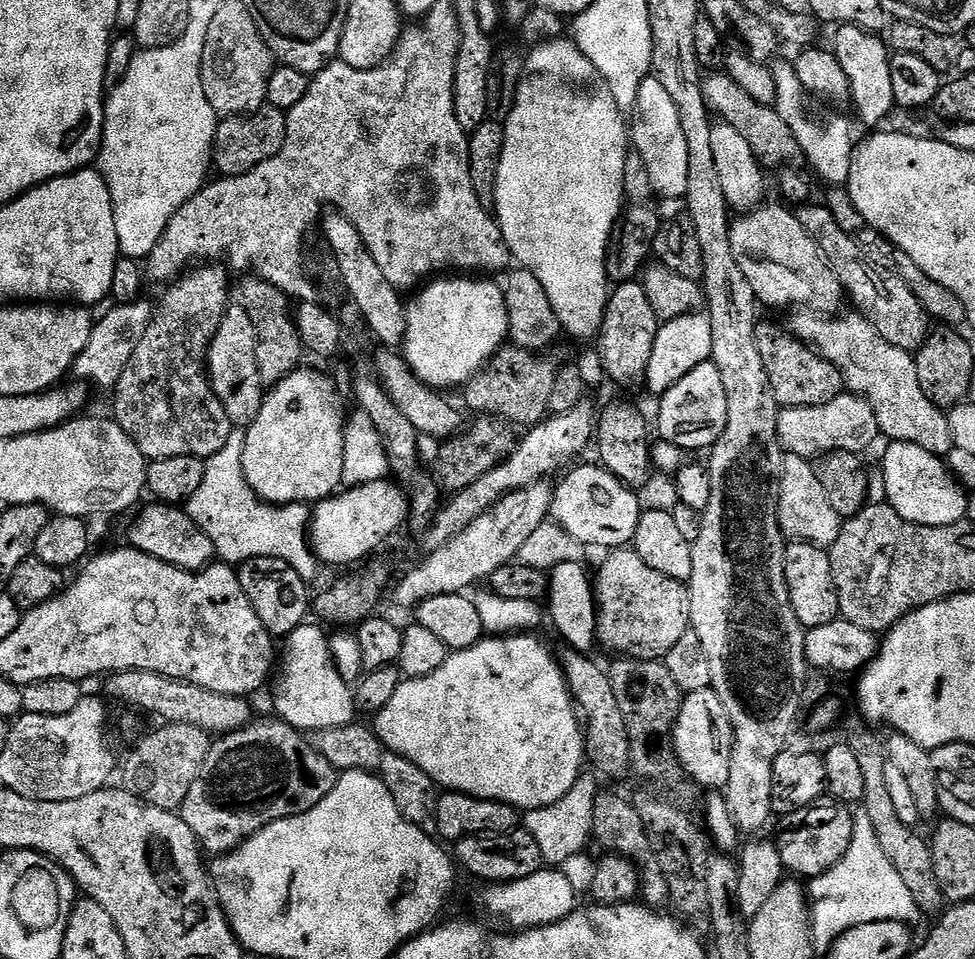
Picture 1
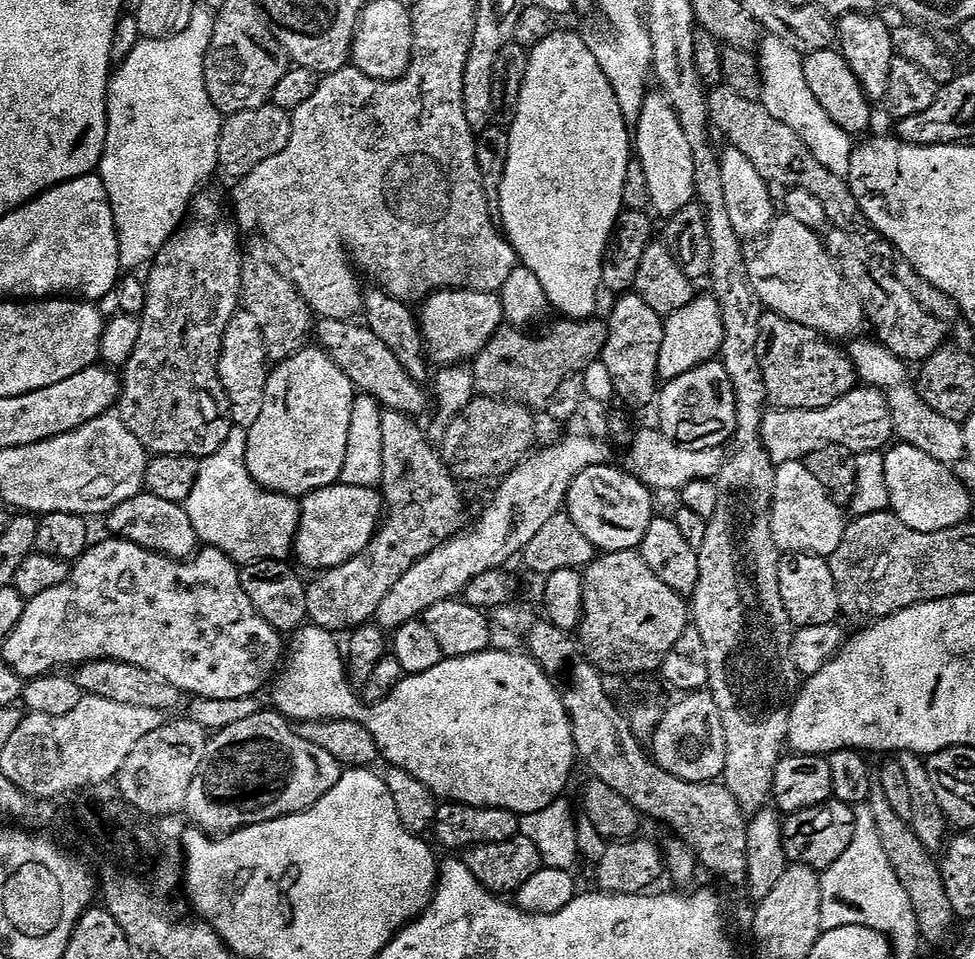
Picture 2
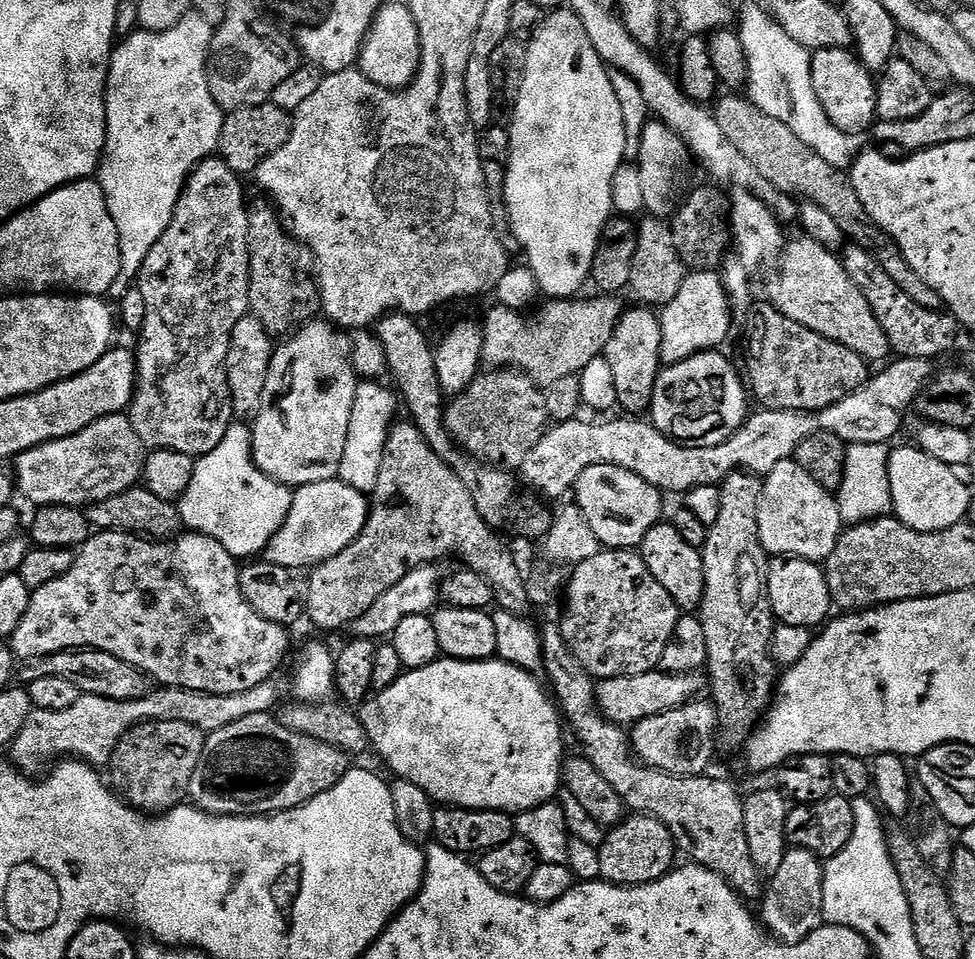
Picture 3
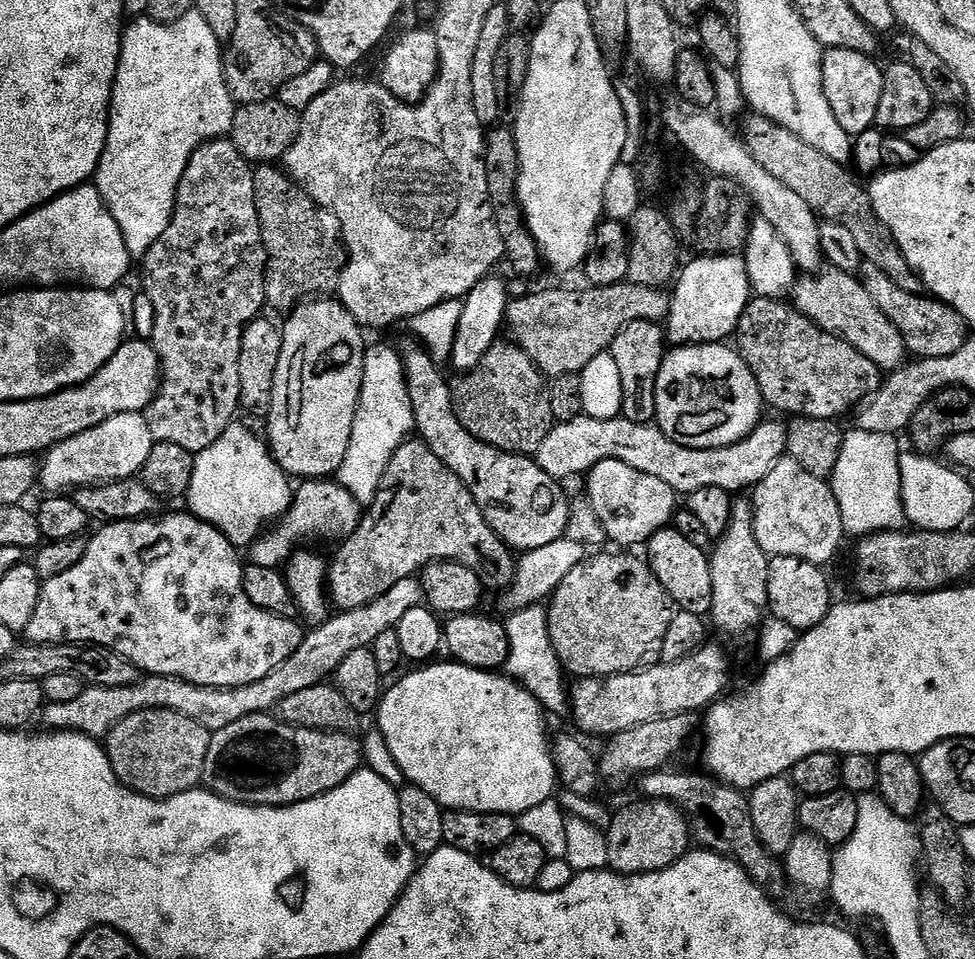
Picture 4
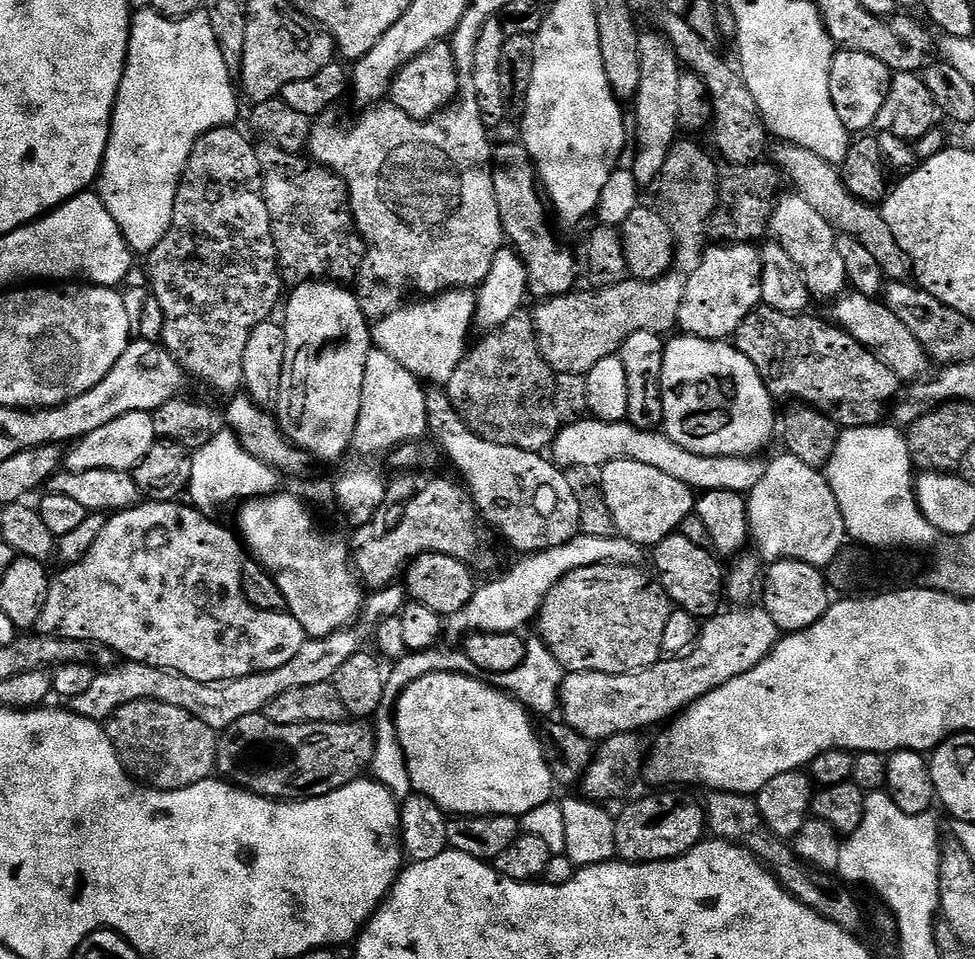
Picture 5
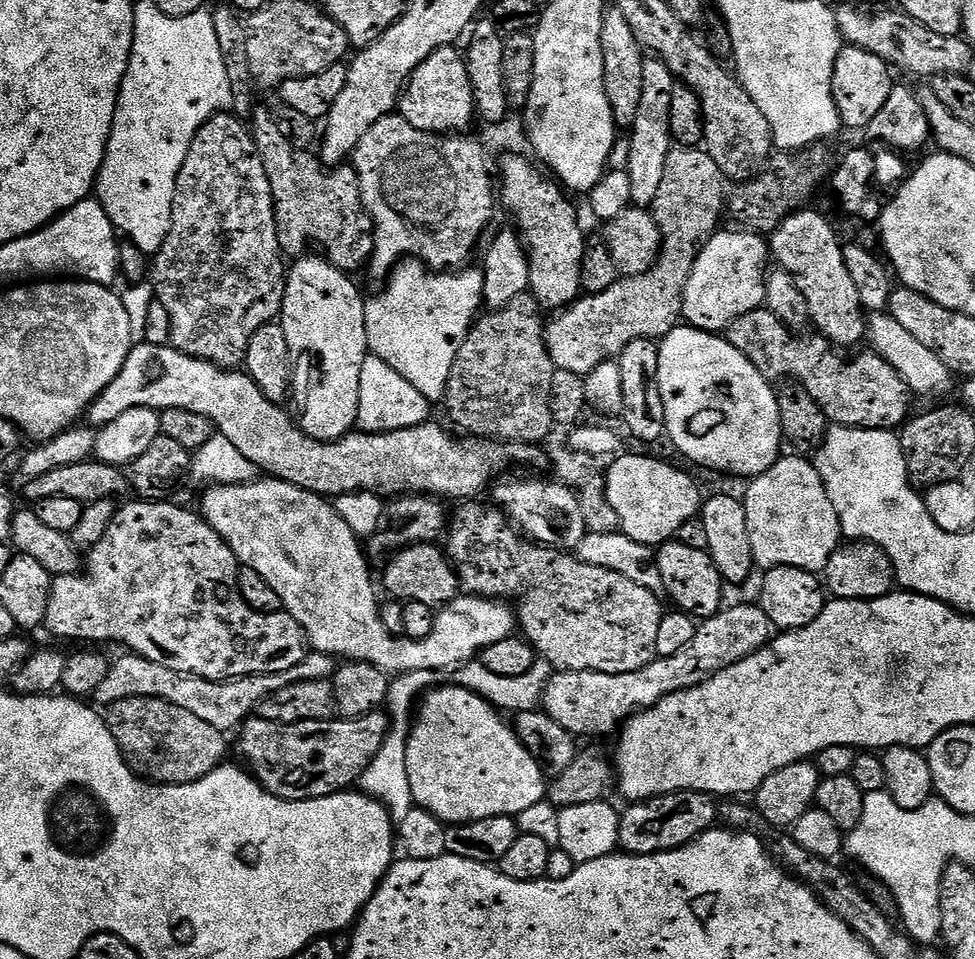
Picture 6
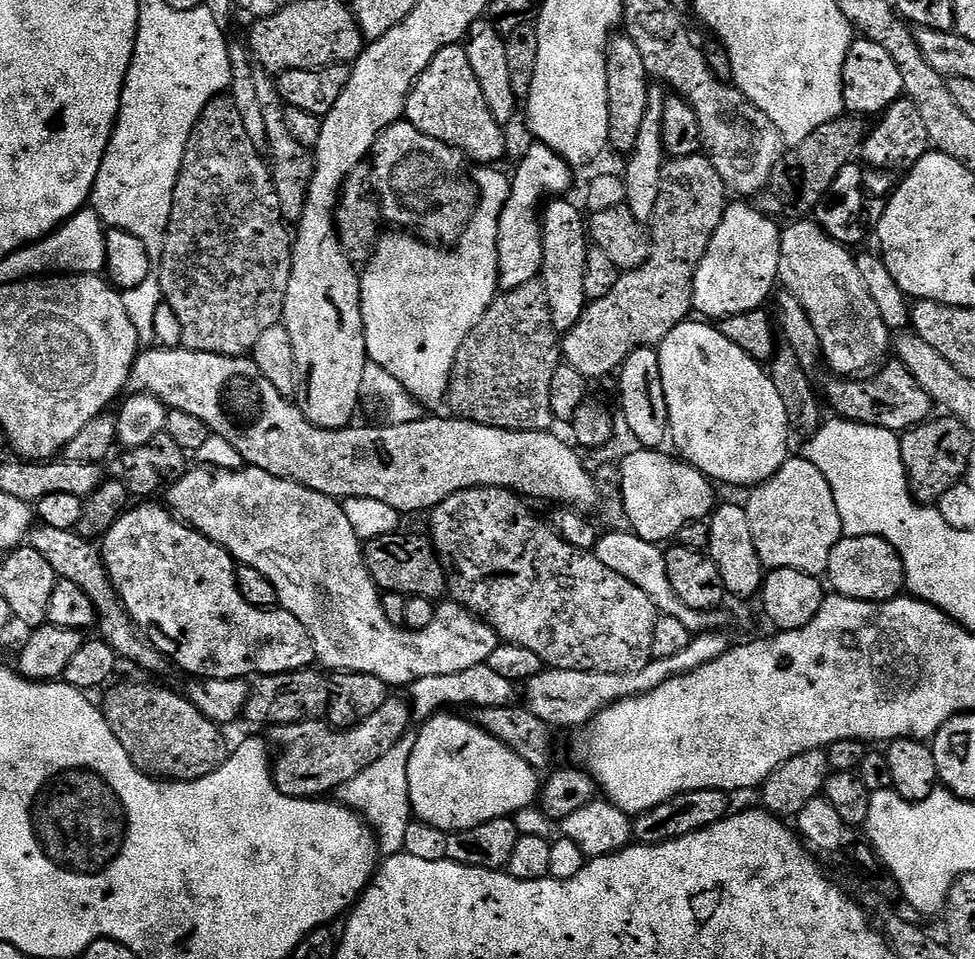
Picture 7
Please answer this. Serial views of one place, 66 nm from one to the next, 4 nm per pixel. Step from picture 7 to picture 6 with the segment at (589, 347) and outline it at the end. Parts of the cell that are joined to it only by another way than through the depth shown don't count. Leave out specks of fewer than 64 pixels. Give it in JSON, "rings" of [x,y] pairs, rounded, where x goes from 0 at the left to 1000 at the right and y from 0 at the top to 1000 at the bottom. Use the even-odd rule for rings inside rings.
{"rings":[[[690,153],[687,165],[683,165],[683,177],[679,181],[679,191],[675,198],[675,206],[671,206],[667,218],[669,226],[675,231],[675,240],[679,244],[677,268],[673,276],[657,288],[637,290],[626,302],[596,308],[586,320],[577,322],[569,331],[570,334],[561,339],[562,368],[571,384],[579,384],[589,390],[601,393],[615,385],[619,380],[631,376],[646,361],[646,357],[655,355],[678,356],[686,350],[692,342],[698,341],[702,327],[702,303],[704,294],[708,294],[708,282],[712,282],[712,273],[716,273],[716,265],[724,257],[726,249],[739,237],[738,224],[745,221],[745,185],[742,177],[728,165],[721,154]]]}

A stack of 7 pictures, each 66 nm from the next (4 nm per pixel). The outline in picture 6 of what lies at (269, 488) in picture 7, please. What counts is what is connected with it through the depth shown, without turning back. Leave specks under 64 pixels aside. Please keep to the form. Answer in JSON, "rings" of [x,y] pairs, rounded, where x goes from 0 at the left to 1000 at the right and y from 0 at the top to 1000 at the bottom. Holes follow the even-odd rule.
{"rings":[[[264,498],[254,505],[218,505],[208,512],[209,518],[203,530],[209,543],[238,570],[249,591],[265,594],[265,599],[277,607],[285,624],[289,624],[291,637],[304,645],[306,653],[310,653],[317,673],[325,680],[344,684],[353,690],[382,692],[399,703],[425,699],[458,701],[462,697],[481,692],[489,687],[491,681],[523,665],[530,658],[531,642],[524,629],[473,619],[447,638],[445,657],[437,665],[419,667],[404,664],[398,660],[396,653],[392,653],[386,613],[377,597],[378,581],[363,553],[351,544],[344,529],[333,518],[282,498]]]}

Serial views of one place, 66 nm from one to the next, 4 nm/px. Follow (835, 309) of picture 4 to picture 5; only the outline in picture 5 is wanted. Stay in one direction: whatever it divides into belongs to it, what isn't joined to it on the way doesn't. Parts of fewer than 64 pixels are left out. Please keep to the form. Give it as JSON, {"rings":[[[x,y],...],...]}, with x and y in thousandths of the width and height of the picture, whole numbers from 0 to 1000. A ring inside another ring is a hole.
{"rings":[[[871,303],[863,308],[856,317],[856,337],[867,346],[871,346],[881,359],[892,364],[902,375],[909,377],[909,382],[917,386],[922,396],[939,398],[953,387],[951,384],[952,380],[954,381],[954,372],[948,366],[948,362],[937,352],[937,348],[933,348],[933,344],[929,344],[929,340],[925,340],[925,336],[921,336],[921,332],[902,312],[885,309],[882,304]]]}

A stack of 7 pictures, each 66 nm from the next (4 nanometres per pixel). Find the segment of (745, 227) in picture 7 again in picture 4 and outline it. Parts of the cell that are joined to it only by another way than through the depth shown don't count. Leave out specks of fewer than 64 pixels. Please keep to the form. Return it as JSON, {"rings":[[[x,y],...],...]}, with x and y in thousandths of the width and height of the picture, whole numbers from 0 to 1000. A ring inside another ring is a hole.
{"rings":[[[718,265],[715,268],[715,271],[707,275],[705,272],[698,278],[687,304],[689,318],[683,335],[683,355],[689,361],[746,356],[754,347],[765,319],[773,309],[762,266]]]}

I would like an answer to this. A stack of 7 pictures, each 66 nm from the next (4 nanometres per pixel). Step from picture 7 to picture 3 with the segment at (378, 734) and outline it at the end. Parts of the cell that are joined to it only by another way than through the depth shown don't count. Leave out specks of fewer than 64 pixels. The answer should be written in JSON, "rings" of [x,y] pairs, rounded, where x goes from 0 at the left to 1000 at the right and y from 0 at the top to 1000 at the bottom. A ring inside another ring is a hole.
{"rings":[[[256,745],[256,749],[247,749],[245,753],[236,753],[236,757],[232,757],[228,761],[212,764],[209,773],[209,789],[197,812],[195,834],[200,842],[206,843],[217,851],[277,851],[285,847],[302,845],[318,837],[322,832],[334,828],[334,824],[344,820],[359,803],[357,792],[359,792],[358,785],[352,784],[349,780],[338,778],[334,774],[326,774],[326,770],[318,770],[310,765],[302,765],[302,761],[293,761],[293,757],[289,757],[282,746]]]}

